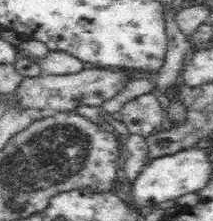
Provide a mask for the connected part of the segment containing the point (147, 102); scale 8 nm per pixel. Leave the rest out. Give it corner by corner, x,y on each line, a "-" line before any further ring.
154,93
141,94
139,97
131,99
123,105
120,112
122,113
122,121
130,133
147,136
161,128
163,108

